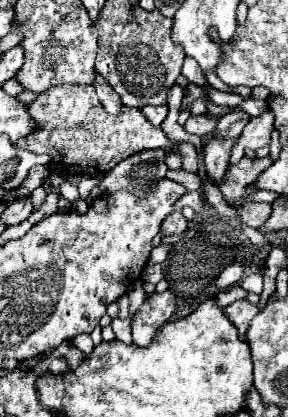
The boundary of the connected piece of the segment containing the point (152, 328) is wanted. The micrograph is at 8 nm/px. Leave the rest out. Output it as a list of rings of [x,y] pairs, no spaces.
[[[166,289],[164,293],[154,293],[154,297],[146,299],[140,309],[136,311],[132,319],[132,339],[136,345],[144,347],[148,345],[158,329],[168,323],[168,319],[176,311],[176,297],[172,289]]]

